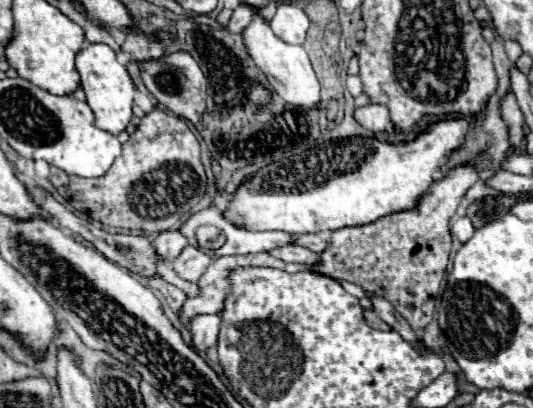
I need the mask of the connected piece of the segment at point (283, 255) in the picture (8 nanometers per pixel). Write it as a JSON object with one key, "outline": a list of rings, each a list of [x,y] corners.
{"outline":[[[286,244],[286,246],[278,246],[274,250],[270,250],[270,254],[274,258],[280,258],[284,262],[304,262],[304,264],[314,264],[318,260],[318,256],[314,252],[310,252],[308,248],[302,246],[294,246],[294,244]]]}

